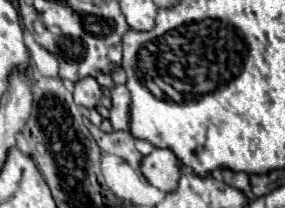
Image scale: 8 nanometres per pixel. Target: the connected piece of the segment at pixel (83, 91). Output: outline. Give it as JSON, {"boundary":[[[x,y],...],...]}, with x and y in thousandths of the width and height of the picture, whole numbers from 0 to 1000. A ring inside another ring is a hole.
{"boundary":[[[291,370],[291,380],[277,380],[263,399],[263,428],[256,428],[256,476],[263,476],[270,505],[291,505],[291,514],[333,514],[333,505],[347,505],[354,418],[333,389],[333,370]]]}

